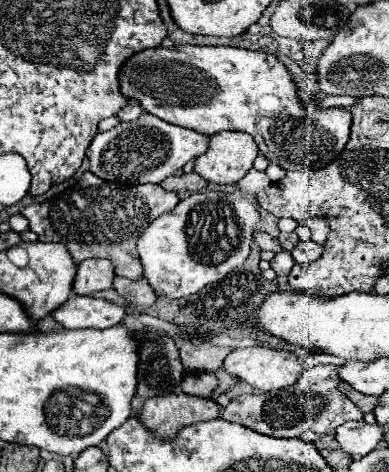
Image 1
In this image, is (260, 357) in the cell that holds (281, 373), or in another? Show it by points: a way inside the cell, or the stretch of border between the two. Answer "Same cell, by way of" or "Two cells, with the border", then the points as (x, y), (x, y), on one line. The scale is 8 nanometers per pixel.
Same cell, by way of (271, 367)

